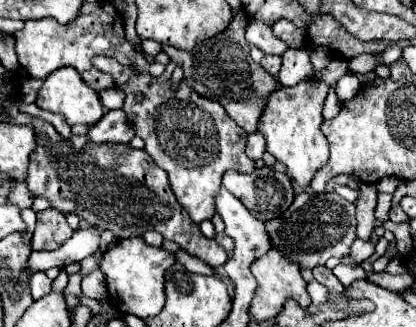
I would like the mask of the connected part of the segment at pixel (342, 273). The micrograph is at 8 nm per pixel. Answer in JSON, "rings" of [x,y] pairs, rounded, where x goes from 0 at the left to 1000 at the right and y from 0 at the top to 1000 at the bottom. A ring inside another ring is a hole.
{"rings":[[[817,804],[813,817],[803,817],[803,841],[837,878],[851,853],[875,853],[885,835],[875,829],[870,810],[827,810],[827,804]]]}

